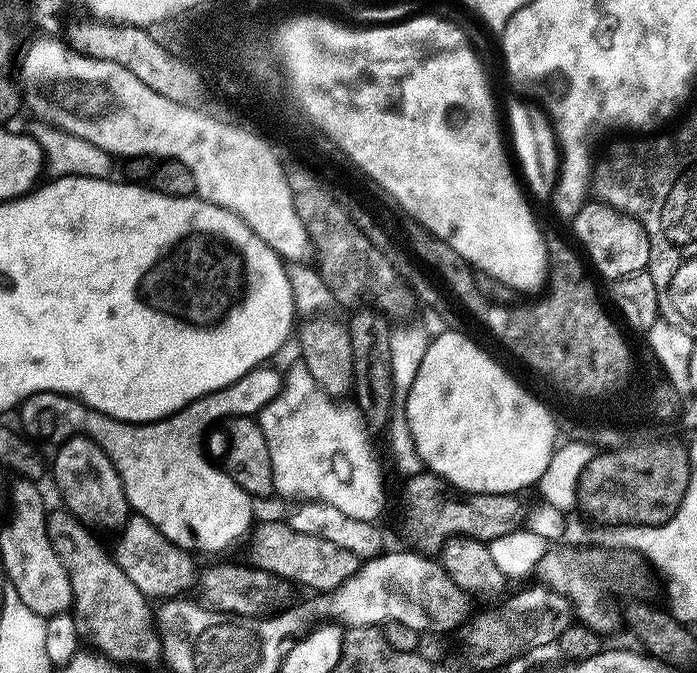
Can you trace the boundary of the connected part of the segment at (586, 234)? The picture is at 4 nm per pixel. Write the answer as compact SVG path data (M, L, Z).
M586 202L570 220L572 232L576 235L575 243L584 247L583 255L590 264L592 259L591 267L596 267L608 282L645 271L649 267L648 259L654 256L654 249L650 246L649 234L643 224L638 223L636 217L620 212L607 202L592 203Z

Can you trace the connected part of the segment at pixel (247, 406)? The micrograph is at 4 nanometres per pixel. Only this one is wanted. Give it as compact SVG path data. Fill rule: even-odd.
M261 366L259 368L251 368L246 374L242 374L242 378L238 378L234 382L230 382L230 386L225 388L219 388L214 390L210 394L205 396L199 396L194 402L190 402L182 410L172 413L171 416L163 420L153 420L151 424L132 424L128 420L119 420L113 416L108 416L105 412L99 412L97 408L91 408L88 404L85 404L83 400L77 400L74 396L66 396L63 392L39 392L33 396L27 396L24 399L23 404L19 405L18 413L20 412L20 424L19 427L23 429L29 437L36 438L36 435L40 435L42 439L49 440L52 446L59 446L64 443L65 439L69 436L81 435L88 436L94 442L98 442L98 446L102 446L102 450L106 450L106 454L110 458L110 462L114 462L114 466L118 470L118 474L122 478L122 486L126 490L126 498L128 499L129 509L135 515L146 518L157 528L162 535L170 542L174 542L178 547L184 549L185 552L191 552L193 554L199 554L199 552L224 552L231 544L236 544L244 535L249 535L250 529L253 527L254 519L252 520L252 504L254 504L253 497L248 495L246 490L242 490L242 486L238 486L230 479L227 471L223 467L211 464L210 461L204 457L204 444L200 439L204 436L204 431L211 426L215 420L220 422L227 421L230 416L251 416L255 417L261 410L266 407L275 396L279 395L284 386L284 376L282 372L279 372L276 368L268 368L272 366Z

